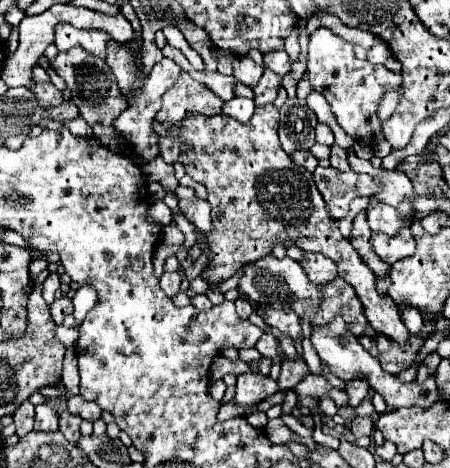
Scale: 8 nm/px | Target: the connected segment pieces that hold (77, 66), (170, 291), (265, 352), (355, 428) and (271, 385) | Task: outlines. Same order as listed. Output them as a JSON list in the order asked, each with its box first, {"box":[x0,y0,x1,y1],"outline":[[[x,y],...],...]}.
[{"box":[53,47,127,125],"outline":[[[73,47],[69,51],[59,51],[55,61],[53,61],[53,69],[57,75],[63,77],[63,81],[67,83],[67,87],[71,89],[71,101],[79,107],[81,117],[89,123],[101,123],[101,125],[111,125],[125,109],[127,109],[127,97],[121,95],[119,85],[115,83],[115,77],[109,73],[111,69],[107,67],[107,63],[95,55],[91,55],[89,51],[83,51],[81,47]]]},{"box":[159,271,183,297],"outline":[[[175,271],[175,273],[163,273],[163,277],[161,277],[159,281],[161,281],[161,289],[163,289],[169,297],[173,297],[173,295],[179,293],[179,285],[181,285],[181,281],[183,281],[183,275],[181,275],[179,271]]]},{"box":[255,333,283,363],"outline":[[[263,333],[261,339],[257,341],[255,349],[257,349],[263,357],[269,357],[269,359],[273,359],[273,361],[277,361],[277,363],[283,363],[283,355],[281,355],[279,343],[277,343],[277,339],[275,339],[271,333]]]},{"box":[351,417,373,437],"outline":[[[355,417],[351,421],[351,431],[353,431],[355,437],[371,435],[373,433],[373,419],[369,419],[369,417]]]},{"box":[235,373,277,407],"outline":[[[243,373],[237,377],[237,393],[235,393],[235,403],[239,407],[251,407],[265,397],[277,393],[277,381],[265,375],[255,375],[255,373]]]}]

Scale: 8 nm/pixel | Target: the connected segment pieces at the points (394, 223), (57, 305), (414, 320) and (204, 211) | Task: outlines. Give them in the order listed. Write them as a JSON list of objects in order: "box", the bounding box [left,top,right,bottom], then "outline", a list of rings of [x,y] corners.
[{"box":[367,203,405,235],"outline":[[[375,203],[367,209],[367,223],[371,227],[371,231],[379,231],[379,233],[387,233],[387,235],[395,235],[405,219],[399,217],[395,207],[383,205],[383,203]]]},{"box":[51,297,73,325],"outline":[[[61,297],[61,299],[57,299],[53,305],[51,305],[51,317],[53,317],[53,321],[59,325],[69,313],[73,313],[73,303],[71,303],[71,299],[69,297]]]},{"box":[401,307,423,333],"outline":[[[403,307],[401,319],[403,319],[405,327],[407,327],[411,333],[421,333],[423,315],[419,315],[419,311],[415,311],[415,307]]]},{"box":[179,199,213,233],"outline":[[[179,199],[179,207],[181,207],[181,211],[189,211],[187,213],[189,221],[199,229],[199,233],[211,231],[213,221],[211,221],[211,215],[209,215],[211,207],[209,207],[207,201],[203,201],[203,199],[191,199],[191,201]]]}]

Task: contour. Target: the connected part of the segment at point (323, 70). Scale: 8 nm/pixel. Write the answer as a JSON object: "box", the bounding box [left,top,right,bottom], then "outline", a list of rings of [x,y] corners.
{"box":[307,27,401,147],"outline":[[[319,27],[311,33],[307,61],[311,85],[327,99],[341,129],[363,147],[375,147],[377,143],[385,141],[377,117],[377,105],[387,91],[401,87],[401,75],[385,69],[383,65],[371,65],[369,61],[357,59],[353,53],[353,43],[343,41],[325,27]]]}

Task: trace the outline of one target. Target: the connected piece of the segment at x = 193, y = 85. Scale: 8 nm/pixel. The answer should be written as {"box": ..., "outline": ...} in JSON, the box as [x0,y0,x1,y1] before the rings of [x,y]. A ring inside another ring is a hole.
{"box":[155,73,221,125],"outline":[[[181,73],[175,85],[163,95],[163,105],[155,119],[161,123],[179,125],[189,111],[203,115],[221,115],[221,109],[221,97],[217,97],[205,85],[197,83],[189,73]]]}

